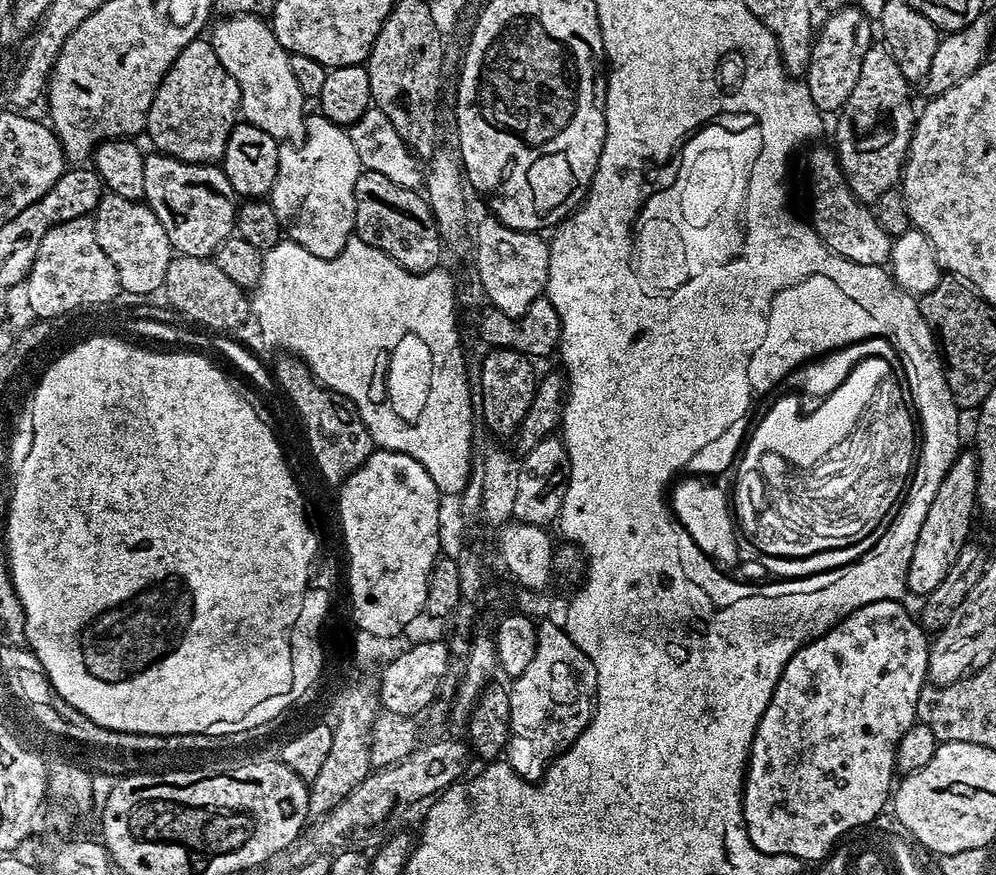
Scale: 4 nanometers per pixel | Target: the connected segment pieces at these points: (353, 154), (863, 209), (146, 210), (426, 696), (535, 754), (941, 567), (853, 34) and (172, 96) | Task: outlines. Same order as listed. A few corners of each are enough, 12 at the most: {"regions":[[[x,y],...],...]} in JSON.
{"regions":[[[307,117],[270,193],[287,235],[318,258],[353,239],[358,150]],[[831,147],[808,156],[810,223],[859,264],[891,261],[893,237],[850,191]],[[106,194],[98,246],[121,289],[159,293],[174,249],[154,210]],[[444,640],[380,668],[379,707],[415,717],[449,675]],[[541,623],[511,681],[506,762],[544,777],[590,722],[594,662]],[[976,453],[946,470],[918,530],[908,592],[946,578],[977,515]],[[837,8],[815,33],[802,77],[839,113],[874,43],[873,21]],[[211,43],[187,44],[148,111],[151,147],[224,159],[239,83]]]}

